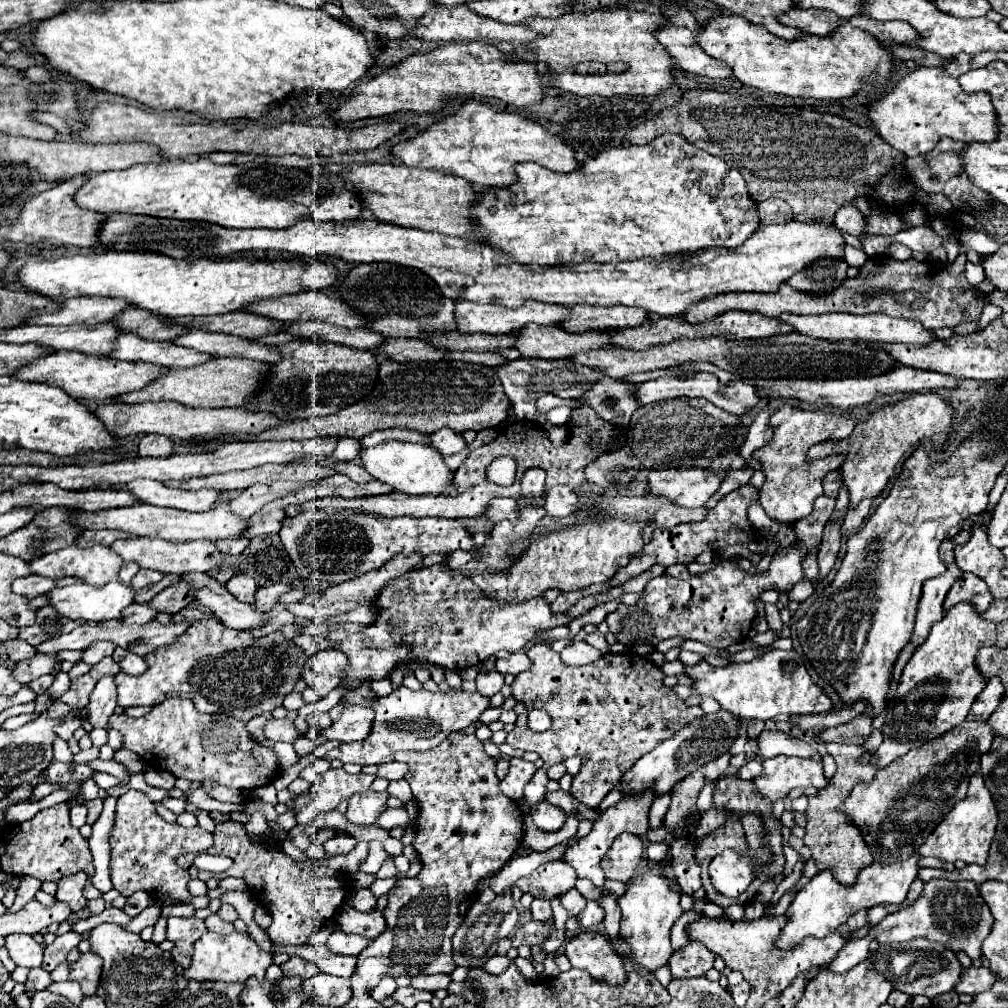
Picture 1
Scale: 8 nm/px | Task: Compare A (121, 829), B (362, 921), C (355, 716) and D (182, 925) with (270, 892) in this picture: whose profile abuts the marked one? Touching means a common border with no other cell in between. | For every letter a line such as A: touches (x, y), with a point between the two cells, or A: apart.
A: touches (212, 844)
B: touches (337, 909)
C: apart
D: apart

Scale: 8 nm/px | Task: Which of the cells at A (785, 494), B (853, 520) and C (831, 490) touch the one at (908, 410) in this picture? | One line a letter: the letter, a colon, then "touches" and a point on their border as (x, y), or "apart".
A: touches (831, 454)
B: touches (860, 502)
C: touches (840, 477)

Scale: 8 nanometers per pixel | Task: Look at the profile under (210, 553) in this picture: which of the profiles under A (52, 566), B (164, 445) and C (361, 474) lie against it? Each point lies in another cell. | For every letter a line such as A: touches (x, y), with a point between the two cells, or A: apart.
A: touches (117, 553)
B: apart
C: apart

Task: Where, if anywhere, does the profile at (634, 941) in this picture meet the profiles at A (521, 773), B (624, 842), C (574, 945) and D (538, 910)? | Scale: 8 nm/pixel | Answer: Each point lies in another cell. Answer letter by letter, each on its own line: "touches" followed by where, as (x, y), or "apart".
A: apart
B: touches (634, 876)
C: touches (618, 955)
D: apart

